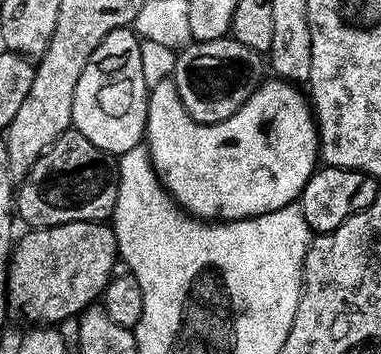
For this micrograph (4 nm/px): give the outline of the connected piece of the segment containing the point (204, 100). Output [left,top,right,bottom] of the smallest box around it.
[173,38,265,124]

